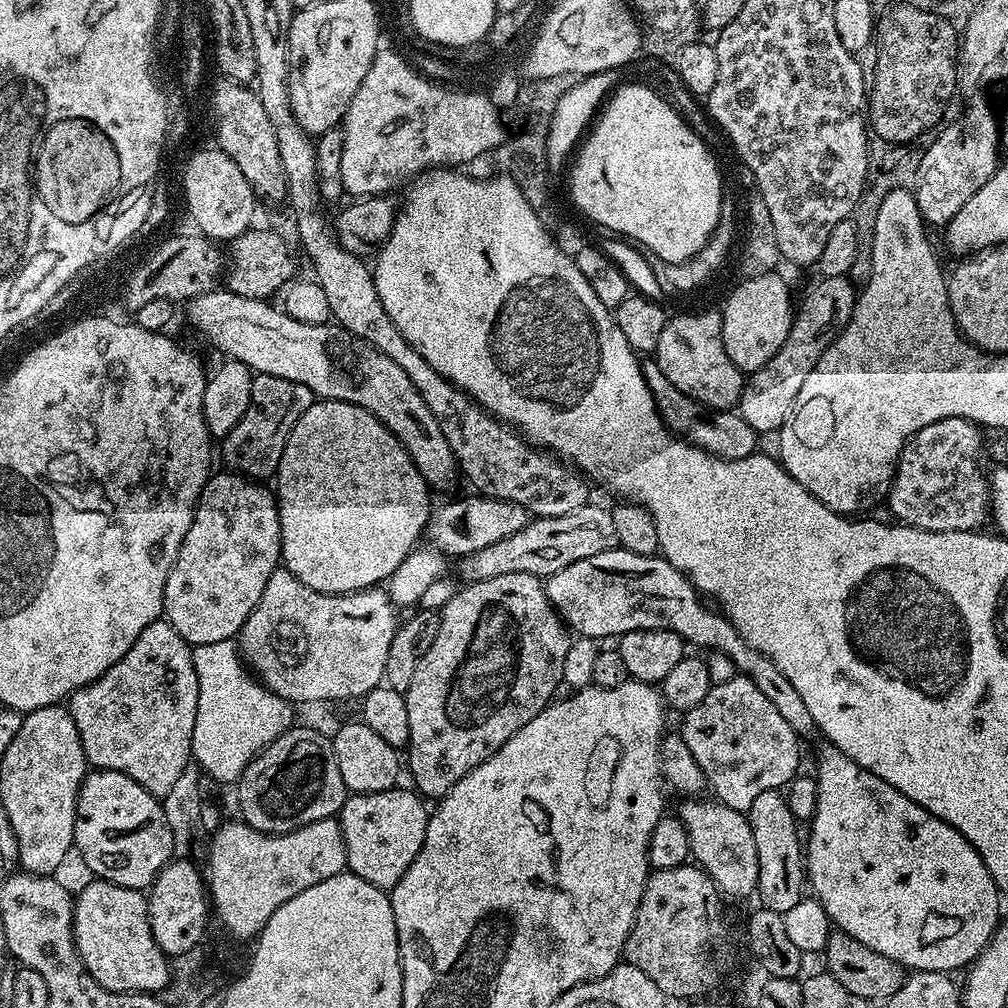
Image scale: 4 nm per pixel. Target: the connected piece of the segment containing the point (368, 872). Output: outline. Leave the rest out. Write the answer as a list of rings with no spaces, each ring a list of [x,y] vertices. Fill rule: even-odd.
[[[397,786],[381,792],[358,792],[349,795],[338,813],[342,838],[348,851],[347,871],[370,882],[370,886],[375,888],[392,889],[400,881],[402,874],[410,870],[410,862],[418,858],[418,850],[422,850],[422,842],[426,838],[429,805],[424,805],[427,803],[411,787],[408,788]]]

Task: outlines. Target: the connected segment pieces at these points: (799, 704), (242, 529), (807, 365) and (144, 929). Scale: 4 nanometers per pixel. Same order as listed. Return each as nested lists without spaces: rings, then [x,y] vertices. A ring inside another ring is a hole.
[[[617,546],[602,554],[594,554],[594,558],[582,558],[582,562],[574,562],[574,566],[566,566],[566,570],[558,570],[558,574],[547,577],[544,589],[548,601],[552,603],[565,625],[573,633],[590,636],[597,642],[603,641],[603,636],[619,638],[639,628],[657,628],[678,634],[689,645],[697,644],[700,648],[706,648],[705,650],[725,652],[733,660],[737,673],[752,677],[754,686],[758,686],[758,690],[762,690],[762,694],[770,698],[770,703],[778,709],[778,714],[782,714],[782,718],[790,722],[790,726],[797,734],[805,734],[804,732],[816,728],[814,718],[810,718],[810,710],[806,710],[806,702],[802,702],[802,694],[798,694],[798,690],[790,686],[790,678],[786,678],[786,674],[782,674],[782,670],[778,670],[778,666],[774,666],[774,662],[770,662],[766,654],[754,650],[754,646],[750,646],[742,638],[742,634],[734,630],[727,616],[716,610],[711,612],[703,604],[705,601],[701,593],[696,591],[688,577],[674,566],[670,566],[670,562],[663,556],[630,554],[625,548]]]
[[[223,471],[209,475],[196,504],[190,530],[186,530],[186,538],[182,538],[182,550],[178,550],[178,558],[174,558],[174,566],[166,578],[163,619],[174,626],[190,646],[233,639],[246,618],[250,618],[254,606],[258,606],[262,590],[266,590],[266,582],[270,582],[270,574],[282,564],[280,519],[273,489],[238,472]]]
[[[826,276],[817,281],[817,284],[809,290],[808,297],[801,304],[799,301],[792,317],[790,334],[786,334],[786,342],[782,342],[782,350],[778,350],[778,354],[774,354],[774,358],[770,358],[766,366],[751,373],[744,381],[744,391],[740,394],[738,411],[740,417],[750,422],[750,426],[758,434],[780,430],[794,406],[794,398],[798,398],[798,390],[802,390],[802,382],[806,382],[806,377],[810,374],[810,370],[814,370],[818,358],[822,358],[822,354],[843,332],[852,317],[858,295],[857,285],[853,284],[847,276]]]
[[[89,879],[89,884],[74,896],[72,933],[76,939],[76,949],[86,966],[86,970],[108,992],[143,992],[160,994],[168,987],[172,978],[169,957],[154,940],[148,917],[148,897],[139,888],[118,886],[109,880]]]

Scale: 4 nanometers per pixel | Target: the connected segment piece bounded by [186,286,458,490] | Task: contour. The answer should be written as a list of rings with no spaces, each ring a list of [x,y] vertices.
[[[220,286],[206,294],[198,294],[193,300],[187,301],[188,320],[230,360],[242,362],[256,374],[270,374],[274,378],[290,378],[290,382],[302,382],[312,391],[313,397],[321,400],[337,400],[338,402],[350,402],[354,406],[362,406],[386,430],[390,430],[402,442],[406,454],[418,466],[418,470],[424,475],[429,489],[448,488],[452,479],[458,476],[456,459],[450,450],[450,442],[442,438],[442,429],[430,414],[430,406],[422,402],[422,394],[410,382],[409,376],[397,366],[382,350],[370,346],[362,338],[350,334],[350,330],[341,328],[335,322],[327,324],[311,324],[310,322],[298,322],[290,318],[290,314],[284,312],[283,307],[272,305],[268,300],[258,298],[242,298],[242,294],[229,292],[227,287]]]

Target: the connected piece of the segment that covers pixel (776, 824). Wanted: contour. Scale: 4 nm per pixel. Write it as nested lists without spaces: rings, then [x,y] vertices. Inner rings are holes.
[[[766,790],[758,794],[754,806],[746,814],[750,822],[750,830],[754,830],[754,846],[758,846],[758,882],[756,892],[760,896],[759,903],[763,907],[783,914],[797,906],[806,892],[806,852],[802,847],[802,832],[799,832],[798,822],[794,814],[790,814],[790,806],[786,806],[783,791]]]

